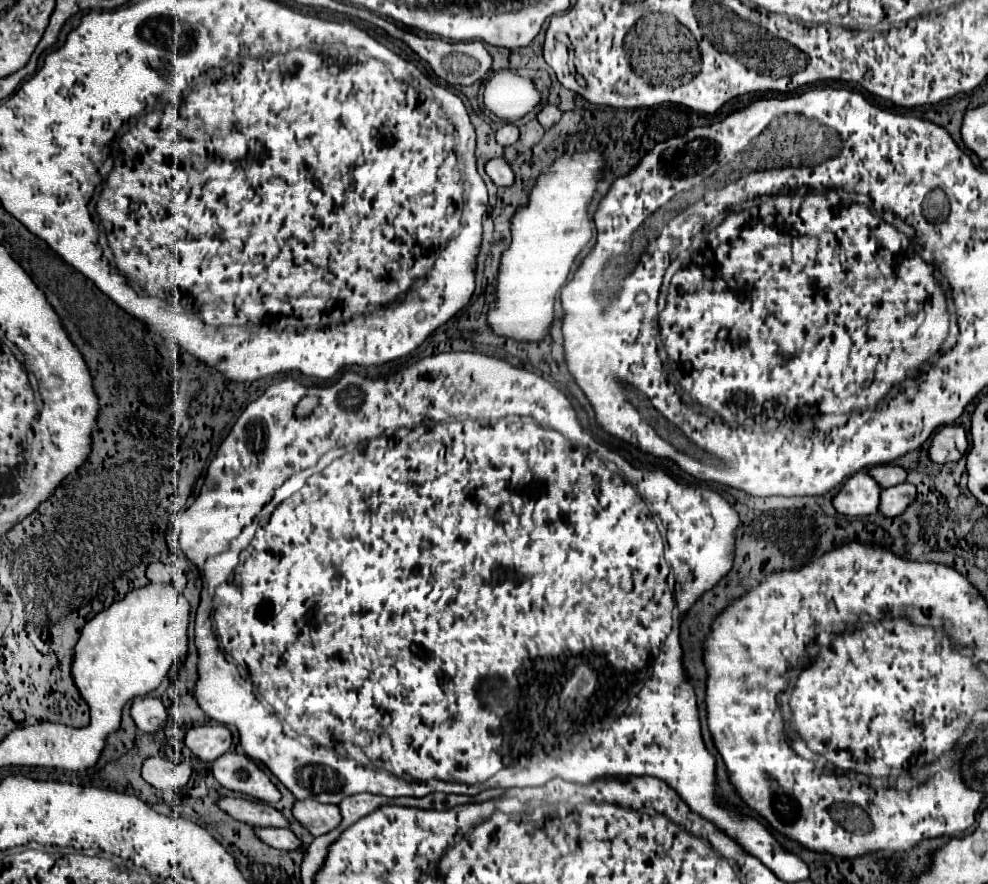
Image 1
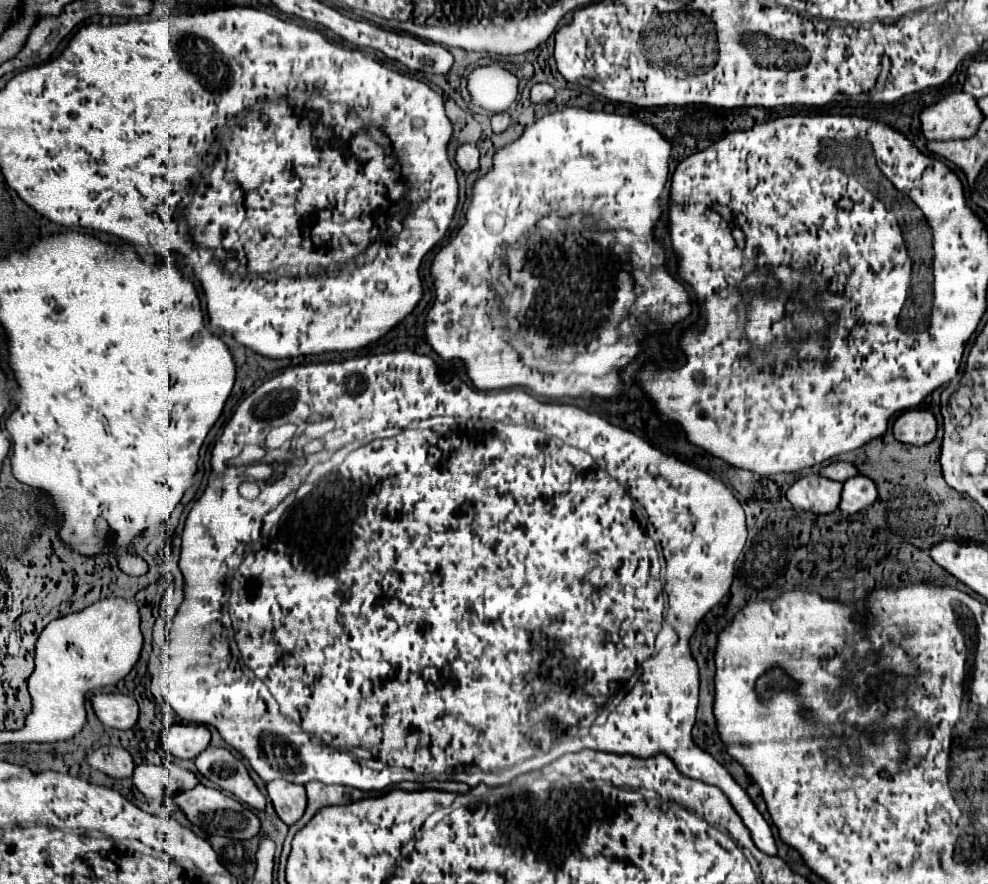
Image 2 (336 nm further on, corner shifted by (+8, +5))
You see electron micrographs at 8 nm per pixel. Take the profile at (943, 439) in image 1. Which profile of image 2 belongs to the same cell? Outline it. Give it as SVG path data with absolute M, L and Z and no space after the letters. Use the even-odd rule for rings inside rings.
M908 409L896 417L892 433L902 443L926 445L936 437L936 417L924 409Z

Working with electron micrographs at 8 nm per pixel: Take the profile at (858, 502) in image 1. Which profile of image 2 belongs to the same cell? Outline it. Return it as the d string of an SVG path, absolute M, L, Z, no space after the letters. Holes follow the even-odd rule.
M818 473L798 479L788 491L786 499L794 509L804 509L810 513L832 513L840 503L842 483L826 479Z

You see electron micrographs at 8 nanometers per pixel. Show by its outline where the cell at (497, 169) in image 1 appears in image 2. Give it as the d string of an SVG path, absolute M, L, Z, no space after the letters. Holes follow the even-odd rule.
M460 145L456 151L456 163L464 173L472 173L478 169L478 147L476 145Z

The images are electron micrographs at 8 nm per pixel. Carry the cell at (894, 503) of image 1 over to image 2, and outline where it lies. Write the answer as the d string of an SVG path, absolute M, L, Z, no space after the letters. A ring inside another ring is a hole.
M856 475L842 483L842 497L838 509L852 515L870 507L876 501L876 497L878 497L878 489L874 481L864 475Z

